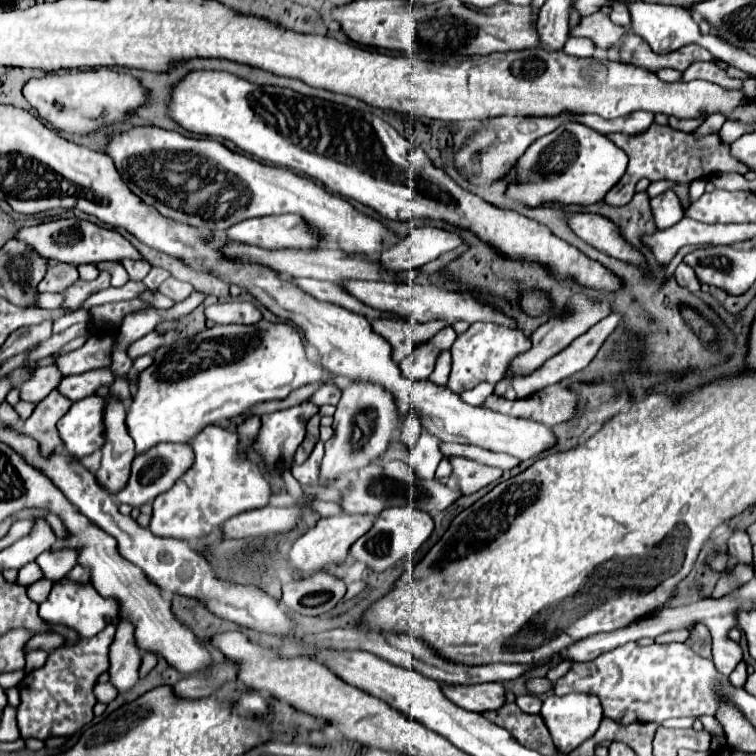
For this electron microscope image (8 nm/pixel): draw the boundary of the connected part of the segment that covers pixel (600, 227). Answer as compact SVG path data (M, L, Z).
M575 213L569 215L569 227L577 237L581 237L585 243L593 245L599 251L605 251L611 257L643 265L643 255L639 249L631 247L621 235L617 225L609 223L609 219L593 213Z

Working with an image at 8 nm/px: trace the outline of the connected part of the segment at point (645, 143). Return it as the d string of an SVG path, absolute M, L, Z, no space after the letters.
M653 123L647 131L637 133L637 135L613 133L613 135L607 135L607 137L617 147L621 147L629 157L629 165L627 165L625 175L605 195L605 201L609 205L615 205L615 207L621 207L621 205L631 201L633 187L641 177L647 177L649 181L665 179L665 181L675 183L671 187L671 191L677 193L677 197L681 199L683 209L687 209L691 205L689 185L695 179L707 179L713 173L741 173L741 175L749 173L749 169L743 167L743 163L737 163L737 159L733 159L733 155L729 153L729 143L721 143L719 133L711 133L711 135L705 135L705 137L697 139L693 133L685 133L685 131L677 131L669 125Z

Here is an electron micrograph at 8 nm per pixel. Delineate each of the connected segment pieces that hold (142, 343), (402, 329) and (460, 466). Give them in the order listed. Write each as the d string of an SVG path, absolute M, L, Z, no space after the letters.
M151 331L147 333L145 337L133 341L129 347L127 347L127 355L129 359L137 359L141 355L147 355L157 349L157 347L163 347L165 345L165 335L157 335L157 331Z
M373 319L371 327L373 331L377 331L383 339L389 341L391 351L393 351L393 361L401 363L401 359L405 359L409 353L413 353L413 349L417 345L427 343L443 325L443 321L433 321L433 323L425 323L425 325L411 325L403 319Z
M449 457L449 463L463 495L477 493L479 489L487 487L489 483L497 481L503 475L503 471L497 467L489 467L465 457Z

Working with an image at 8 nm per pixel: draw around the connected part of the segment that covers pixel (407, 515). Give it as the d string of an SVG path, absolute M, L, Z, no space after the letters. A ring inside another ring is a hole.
M389 507L389 509L381 511L377 521L373 523L373 527L361 539L357 539L353 543L349 555L355 561L365 563L371 571L379 573L379 571L393 567L397 561L401 561L409 553L417 551L429 539L431 531L433 531L433 519L429 517L429 513L417 511L411 507Z

